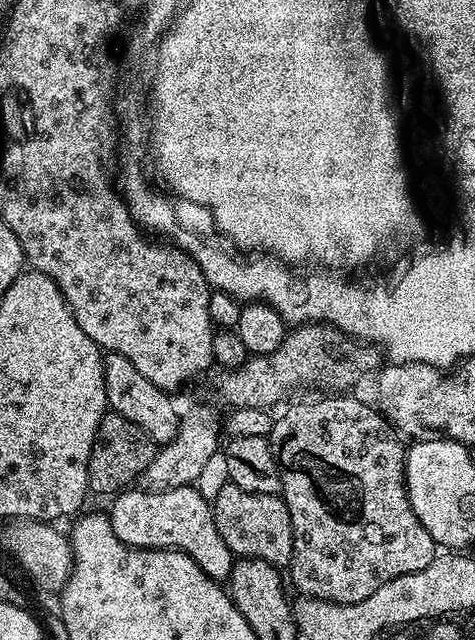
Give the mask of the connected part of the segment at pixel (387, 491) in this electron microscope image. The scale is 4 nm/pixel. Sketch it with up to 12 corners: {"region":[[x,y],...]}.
{"region":[[321,396],[268,437],[298,595],[355,604],[439,547],[407,450]]}

